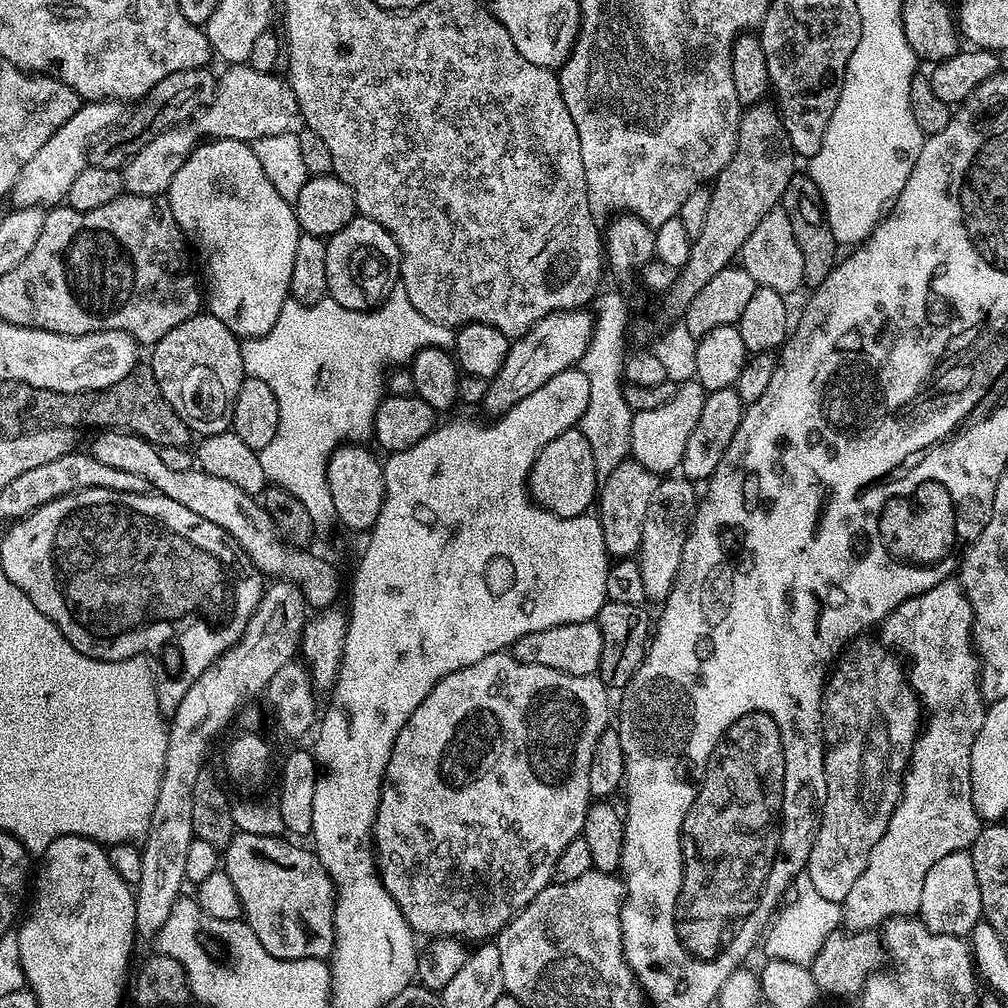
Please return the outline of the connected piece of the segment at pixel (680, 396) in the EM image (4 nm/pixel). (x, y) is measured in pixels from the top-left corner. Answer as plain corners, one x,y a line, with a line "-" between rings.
681,383
676,393
666,402
662,402
662,406
635,413
629,436
631,459
636,460
646,470
657,474
675,473
682,462
682,454
686,454
686,442
690,438
690,433
694,431
694,426
702,415
702,402
705,395
701,384

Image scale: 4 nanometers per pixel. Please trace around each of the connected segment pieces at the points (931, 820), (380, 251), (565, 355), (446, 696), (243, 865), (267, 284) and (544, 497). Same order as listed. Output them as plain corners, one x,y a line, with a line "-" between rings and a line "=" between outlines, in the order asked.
956,578
938,582
938,586
899,604
882,621
878,632
889,649
904,652
908,682
916,691
922,709
922,731
912,747
912,757
908,759
908,770
904,774
904,790
886,826
886,834
882,834
878,846
870,850
866,870
858,874
858,882
854,882
850,894
842,901
843,923
858,932
879,929
885,920
894,916
916,916
930,866
946,858
946,854
971,849
982,827
972,797
970,750
974,750
974,738
978,730
982,730
986,698
980,693
981,662
972,642
972,607
964,587
=
355,215
352,221
342,230
335,232
326,240
326,286
328,296
332,297
338,306
344,306
347,310
355,312
370,312
380,307
385,296
392,291
400,274
400,251
394,242
394,238
378,223
362,215
=
588,310
555,312
538,321
526,334
515,337
509,343
502,370
498,370
498,374
488,381
483,410
489,412
489,417
501,416
518,402
522,402
522,398
530,398
530,394
534,394
538,386
546,386
546,382
550,382
554,374
577,367
590,346
593,323
593,313
=
502,651
482,658
482,662
474,662
474,666
466,666
462,670
454,670
454,674
446,674
436,683
434,690
430,690
430,694
422,698
418,710
410,714
406,726
402,726
390,750
384,781
380,787
376,821
372,827
374,855
380,878
417,937
450,936
464,942
487,941
499,934
547,884
553,883
558,858
562,850
566,850
566,846
570,846
570,842
581,835
590,807
590,762
594,758
596,742
592,738
588,741
576,740
576,732
590,731
595,720
597,733
605,732
610,727
608,695
608,685
596,676
572,676
562,670
550,670
550,666
534,666
=
237,830
222,849
222,870
230,878
230,882
234,882
234,890
238,890
244,923
254,932
258,942
262,942
262,950
266,950
266,954
279,960
314,958
327,961
334,947
336,886
315,851
307,847
299,848
298,845
291,844
296,842
284,839
283,835
263,836
=
215,138
201,143
188,155
186,162
178,170
178,174
174,174
174,178
170,182
166,193
166,199
170,210
174,214
174,222
178,222
180,231
184,233
185,241
191,245
195,255
198,257
199,267
200,264
204,267
204,276
202,272
202,288
206,293
207,315
218,318
218,322
222,322
222,326
230,329
237,338
259,338
264,336
272,329
274,322
278,322
278,314
282,310
285,300
289,299
292,275
294,274
294,266
296,265
294,254
298,250
298,242
302,233
300,223
296,221
295,207
286,198
282,198
282,194
278,194
278,190
274,190
274,186
270,186
270,178
266,178
261,164
258,162
258,154
254,154
251,143
243,140
218,140
=
579,427
566,430
554,438
554,442
539,449
532,473
527,473
526,483
533,500
541,508
555,516
583,516
593,507
598,496
598,473
595,470
591,444
580,432

